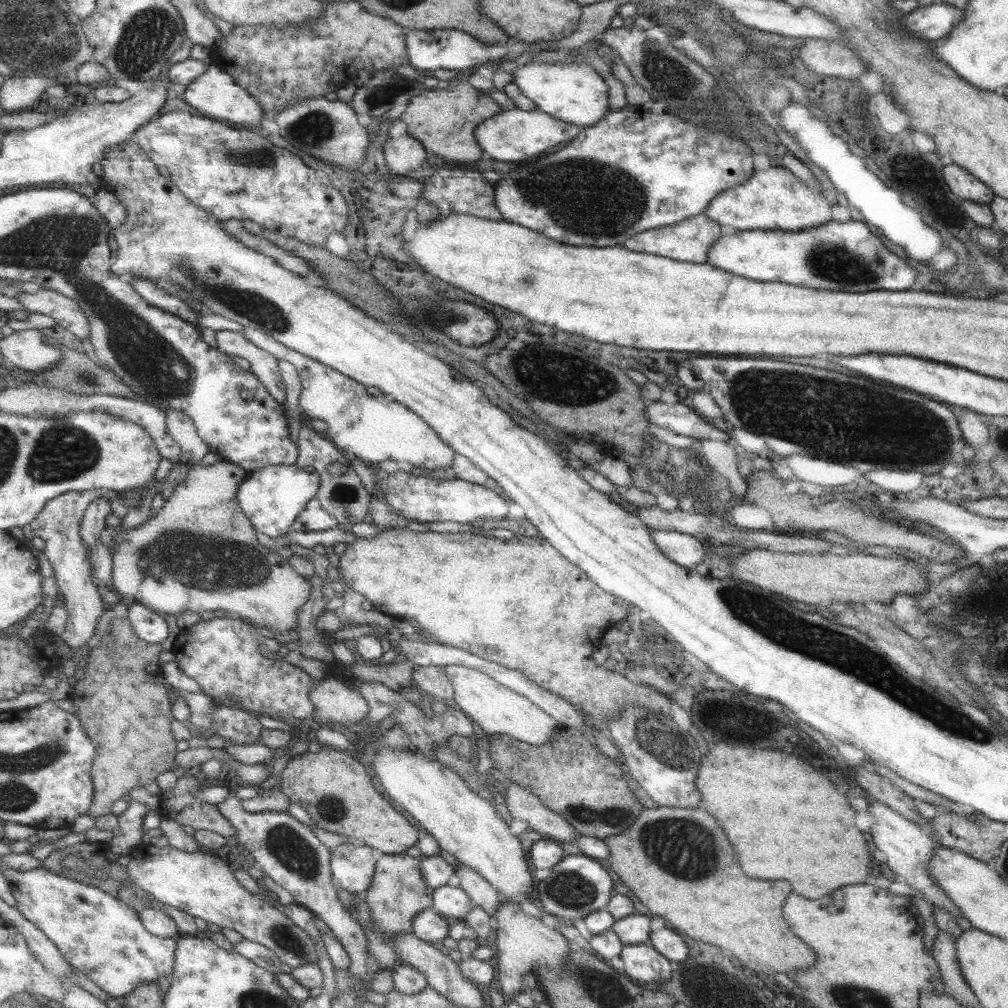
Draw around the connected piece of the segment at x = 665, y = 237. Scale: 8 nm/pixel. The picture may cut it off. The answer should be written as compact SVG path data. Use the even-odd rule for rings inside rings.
M700 213L676 224L646 230L640 236L631 236L627 240L628 244L623 246L632 249L634 252L645 252L656 256L665 256L672 260L704 264L706 263L708 249L722 234L720 225L704 216L704 213Z

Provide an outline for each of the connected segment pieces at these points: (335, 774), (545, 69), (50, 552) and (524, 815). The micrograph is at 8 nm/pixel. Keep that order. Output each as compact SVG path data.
M324 747L320 753L308 751L291 759L283 772L282 785L283 791L295 803L311 812L319 827L332 830L336 836L346 834L351 841L371 846L384 854L407 853L420 842L420 826L414 826L378 792L370 774L374 774L372 769L366 768L356 754Z
M536 59L534 63L518 67L514 82L538 108L555 118L590 128L608 114L609 86L590 63L552 64Z
M102 489L86 492L68 492L47 505L47 508L38 515L35 523L31 525L36 536L47 542L44 552L50 560L61 592L66 599L66 609L69 611L67 630L62 634L63 639L75 649L85 647L92 636L96 634L98 622L104 616L109 606L102 598L95 579L95 564L90 552L89 544L82 536L82 525L88 510L99 499L114 498L112 490Z
M512 782L503 789L513 818L526 821L528 826L548 838L558 838L566 843L577 842L580 832L576 826L551 809L541 796L520 782Z

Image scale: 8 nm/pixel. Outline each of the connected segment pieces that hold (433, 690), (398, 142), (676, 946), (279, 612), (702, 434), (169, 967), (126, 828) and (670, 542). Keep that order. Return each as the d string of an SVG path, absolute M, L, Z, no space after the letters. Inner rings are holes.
M444 665L417 666L415 682L426 694L453 703L457 695L455 684Z
M410 134L391 138L385 146L387 163L394 174L406 176L418 168L424 168L428 160L428 150Z
M656 924L650 933L650 945L663 956L666 956L672 963L684 962L688 958L688 946L684 942L684 938L670 930L671 926L668 924Z
M222 460L212 466L202 466L201 464L193 465L190 470L188 480L184 480L165 507L159 511L159 514L153 517L148 523L139 528L132 529L132 531L122 531L118 533L116 539L116 547L114 547L115 554L115 584L114 587L118 590L120 595L125 600L137 600L138 602L148 606L152 611L179 616L186 614L186 612L193 611L194 613L202 614L208 611L223 610L228 615L237 614L248 622L252 622L258 628L268 633L274 634L288 634L292 630L299 630L300 626L300 611L310 601L311 592L313 590L312 582L306 580L303 574L300 574L291 563L290 559L282 557L280 552L267 548L260 542L258 538L258 530L254 523L252 523L251 516L244 513L243 506L240 505L239 493L240 487L246 479L248 479L250 472L242 468L234 462Z
M658 400L649 401L647 413L650 423L670 429L675 434L683 434L703 442L708 439L726 442L733 438L680 401L674 405Z
M44 866L29 871L8 867L5 875L19 900L17 907L60 947L68 963L85 973L110 996L124 998L144 984L160 982L160 978L174 978L179 938L160 937L150 932L141 913L124 900L120 900L120 897L98 886L67 878Z
M133 798L128 802L129 807L117 815L118 826L123 831L120 837L111 840L113 851L118 856L132 855L144 843L144 820L150 812L146 804Z
M650 530L658 548L676 564L694 569L705 559L706 548L699 540L687 533L666 530Z

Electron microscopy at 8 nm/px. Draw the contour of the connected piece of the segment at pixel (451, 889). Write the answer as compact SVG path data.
M457 882L435 889L435 906L440 914L464 921L477 907L475 901Z

